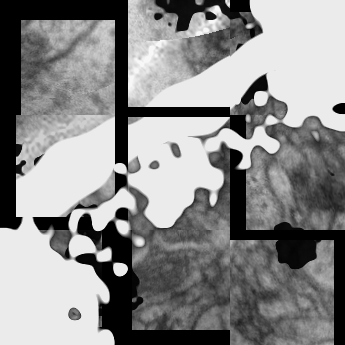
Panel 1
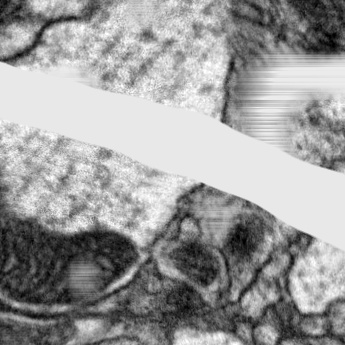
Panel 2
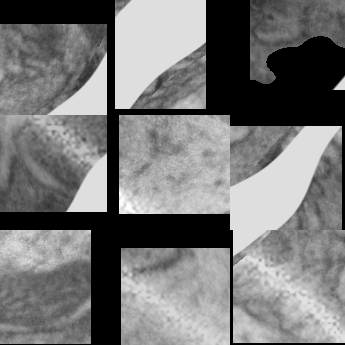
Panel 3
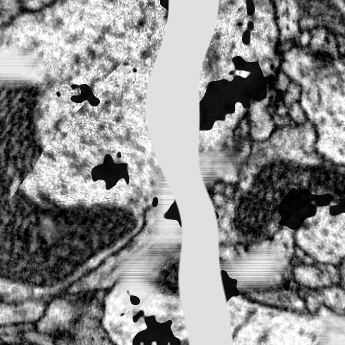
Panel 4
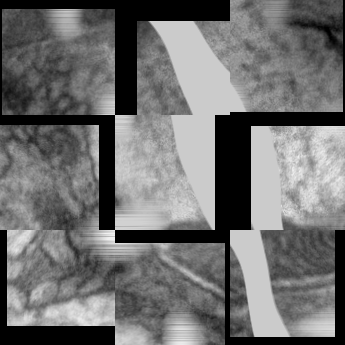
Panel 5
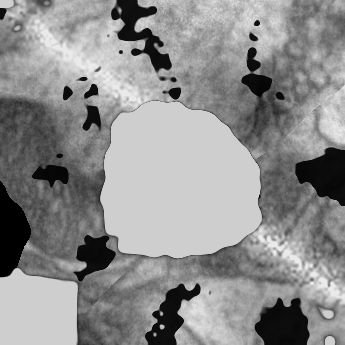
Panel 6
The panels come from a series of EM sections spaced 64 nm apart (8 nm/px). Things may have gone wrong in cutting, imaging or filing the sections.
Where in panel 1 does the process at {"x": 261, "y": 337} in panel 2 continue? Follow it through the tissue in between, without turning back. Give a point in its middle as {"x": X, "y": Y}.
{"x": 283, "y": 307}

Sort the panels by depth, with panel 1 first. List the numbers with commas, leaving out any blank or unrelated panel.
1, 3, 2, 5, 6, 4

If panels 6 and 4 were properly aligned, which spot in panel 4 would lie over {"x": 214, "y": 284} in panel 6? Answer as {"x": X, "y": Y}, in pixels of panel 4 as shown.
{"x": 153, "y": 303}

